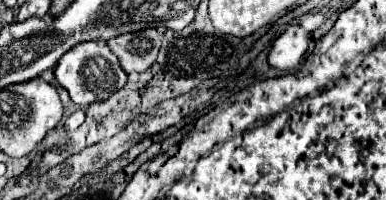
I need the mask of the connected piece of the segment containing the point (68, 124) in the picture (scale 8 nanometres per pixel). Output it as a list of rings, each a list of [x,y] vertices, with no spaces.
[[[77,109],[75,113],[71,113],[71,115],[67,117],[67,121],[65,121],[65,131],[77,129],[83,121],[85,121],[85,111],[83,111],[83,109]]]

